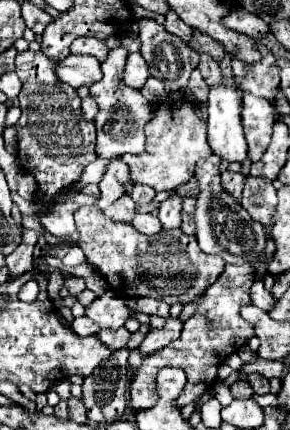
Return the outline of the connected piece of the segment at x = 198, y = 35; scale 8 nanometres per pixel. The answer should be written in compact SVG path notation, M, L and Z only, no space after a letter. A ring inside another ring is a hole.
M193 31L193 37L189 41L189 45L197 51L197 53L209 53L215 61L221 61L225 57L225 49L221 47L221 43L217 43L215 39L211 39L209 35L201 33L201 31Z

